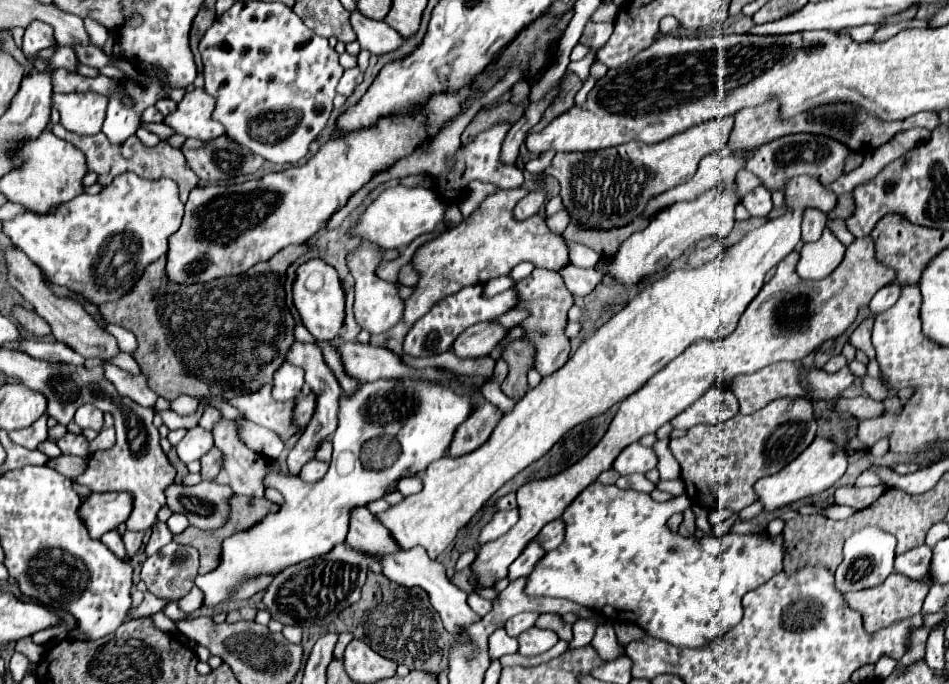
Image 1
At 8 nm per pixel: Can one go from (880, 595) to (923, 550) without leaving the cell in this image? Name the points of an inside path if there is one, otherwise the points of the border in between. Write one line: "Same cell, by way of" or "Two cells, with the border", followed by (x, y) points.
Two cells, with the border (894, 571), (900, 572), (901, 574), (904, 574), (906, 577), (912, 578), (913, 580), (917, 579), (920, 581), (930, 583)

